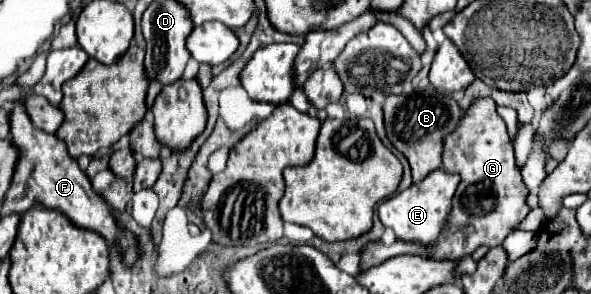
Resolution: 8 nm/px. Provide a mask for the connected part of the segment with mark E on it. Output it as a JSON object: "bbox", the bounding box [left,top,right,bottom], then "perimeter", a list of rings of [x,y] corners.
{"bbox":[378,169,460,245],"perimeter":[[[444,169],[432,171],[424,181],[412,183],[408,189],[392,195],[378,207],[378,215],[384,227],[390,227],[398,239],[418,241],[422,245],[434,243],[444,227],[444,219],[450,211],[450,201],[460,183],[458,173],[448,173]]]}

